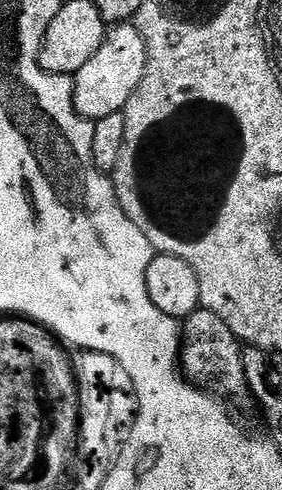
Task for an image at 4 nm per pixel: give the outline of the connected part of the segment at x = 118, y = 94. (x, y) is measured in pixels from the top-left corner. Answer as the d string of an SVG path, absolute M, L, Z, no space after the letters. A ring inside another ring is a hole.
M114 24L106 31L104 44L96 48L96 56L72 75L74 79L74 107L82 118L96 123L104 116L123 113L132 100L132 92L144 80L146 67L146 45L144 36L140 36L137 26L133 24Z

